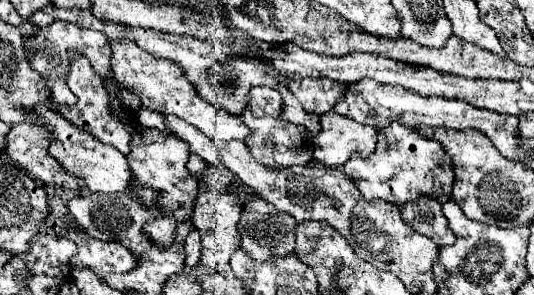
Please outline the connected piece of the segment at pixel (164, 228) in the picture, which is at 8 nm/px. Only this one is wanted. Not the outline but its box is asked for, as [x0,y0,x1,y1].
[145,217,177,247]

